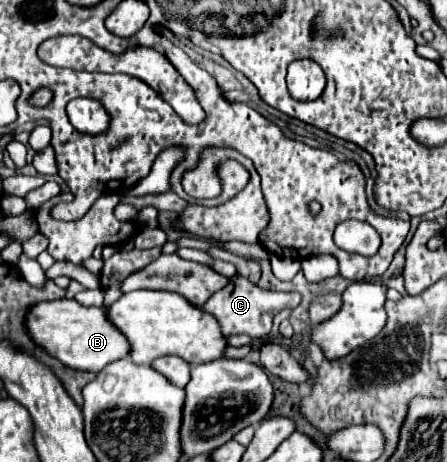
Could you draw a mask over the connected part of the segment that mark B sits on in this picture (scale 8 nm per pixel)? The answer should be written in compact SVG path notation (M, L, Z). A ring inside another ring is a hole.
M74 299L42 301L26 311L24 325L38 347L70 369L98 373L108 363L128 357L128 341L116 327L110 325L102 307L82 307Z

